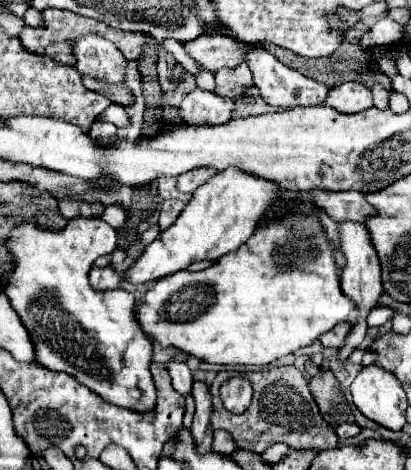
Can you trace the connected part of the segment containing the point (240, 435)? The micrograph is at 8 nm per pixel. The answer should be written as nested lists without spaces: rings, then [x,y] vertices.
[[[281,366],[273,370],[261,370],[261,372],[247,372],[247,378],[253,386],[253,402],[245,414],[231,414],[221,406],[219,398],[219,386],[225,380],[225,372],[219,372],[209,386],[211,400],[213,400],[213,414],[211,414],[211,426],[213,430],[221,428],[227,430],[239,448],[251,450],[261,454],[267,446],[283,442],[289,448],[297,450],[327,450],[337,448],[339,438],[335,430],[323,420],[319,414],[319,408],[309,392],[307,380],[295,366]]]

